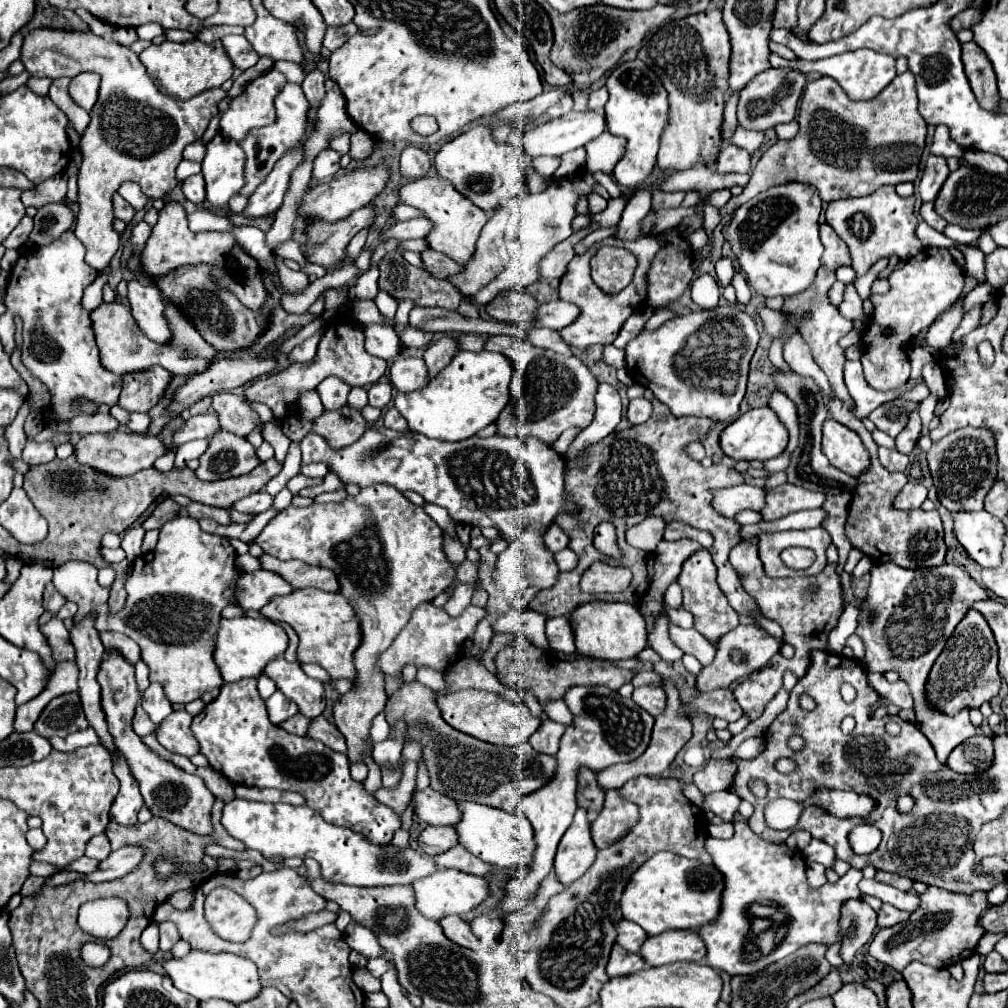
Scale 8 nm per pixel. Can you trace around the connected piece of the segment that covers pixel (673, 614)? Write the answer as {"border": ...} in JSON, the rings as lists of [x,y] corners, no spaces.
{"border":[[[665,606],[665,612],[673,624],[683,626],[683,628],[693,628],[693,616],[685,608],[667,608]]]}

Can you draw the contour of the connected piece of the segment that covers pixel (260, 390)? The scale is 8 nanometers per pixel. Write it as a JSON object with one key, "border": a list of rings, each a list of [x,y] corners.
{"border":[[[341,316],[337,322],[339,322],[337,326],[327,328],[325,336],[319,342],[319,348],[317,348],[317,354],[315,354],[313,362],[291,364],[287,370],[283,370],[279,374],[271,374],[271,376],[265,376],[265,378],[253,382],[245,390],[245,398],[269,406],[275,420],[285,420],[291,414],[299,412],[301,396],[305,392],[317,388],[317,384],[323,382],[327,376],[341,376],[341,380],[347,382],[349,386],[363,386],[363,388],[377,382],[385,374],[387,362],[367,354],[367,350],[363,346],[363,326],[355,324],[355,320],[353,320],[353,326],[343,324],[343,322],[351,324],[351,320],[345,318],[345,316]]]}

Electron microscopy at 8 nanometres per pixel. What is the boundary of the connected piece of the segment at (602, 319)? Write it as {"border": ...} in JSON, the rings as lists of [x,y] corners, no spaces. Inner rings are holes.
{"border":[[[647,234],[647,236],[639,236],[637,240],[621,240],[621,238],[605,238],[601,242],[595,242],[585,254],[579,254],[575,256],[569,266],[567,266],[567,272],[565,276],[561,278],[561,284],[559,284],[559,298],[565,300],[565,302],[571,302],[575,306],[579,306],[579,316],[573,324],[569,324],[567,328],[563,328],[559,334],[561,338],[569,344],[569,346],[575,346],[575,348],[587,348],[591,344],[613,344],[613,340],[617,338],[621,326],[625,324],[625,320],[629,318],[629,314],[633,314],[641,304],[647,302],[647,272],[651,268],[651,262],[653,258],[657,256],[659,252],[659,236],[657,234]],[[601,246],[623,246],[627,250],[631,250],[637,260],[639,260],[639,266],[633,274],[633,280],[627,288],[623,288],[621,292],[617,294],[607,294],[603,292],[593,280],[591,280],[591,268],[589,268],[589,260],[591,256],[595,254],[595,250]]]}

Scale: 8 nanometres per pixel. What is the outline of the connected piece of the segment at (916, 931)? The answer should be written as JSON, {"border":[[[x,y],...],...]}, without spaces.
{"border":[[[929,886],[921,894],[921,906],[911,914],[911,918],[903,924],[895,924],[891,928],[881,928],[873,942],[869,944],[869,954],[879,962],[903,970],[907,964],[919,960],[923,964],[935,968],[947,968],[961,958],[969,958],[985,930],[979,926],[979,916],[989,908],[985,892],[973,894],[955,894],[935,886]]]}

